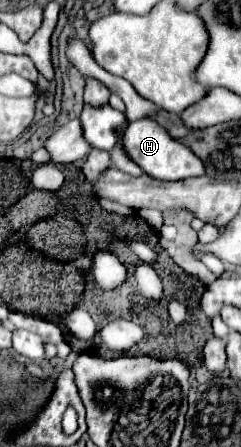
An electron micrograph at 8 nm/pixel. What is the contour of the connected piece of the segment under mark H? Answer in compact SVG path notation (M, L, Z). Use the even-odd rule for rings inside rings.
M137 120L137 122L129 122L125 136L121 140L123 152L151 178L155 180L183 180L183 178L191 178L191 176L201 176L203 174L203 164L199 162L199 158L195 158L195 154L179 144L177 140L173 140L167 130L163 130L157 122L153 120Z

